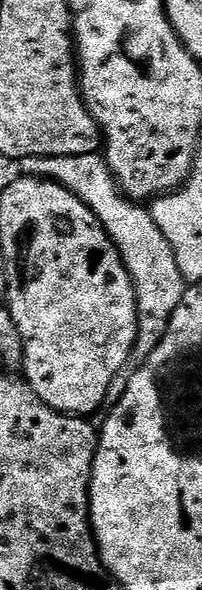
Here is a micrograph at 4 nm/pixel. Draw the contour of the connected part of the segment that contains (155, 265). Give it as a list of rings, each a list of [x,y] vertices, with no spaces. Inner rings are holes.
[[[97,152],[87,154],[86,156],[50,156],[49,158],[22,158],[19,159],[19,173],[24,176],[34,178],[46,178],[65,186],[66,189],[78,196],[82,204],[94,212],[94,216],[106,228],[106,232],[112,237],[112,243],[118,248],[120,258],[128,270],[128,275],[132,278],[132,287],[136,293],[136,315],[138,324],[136,325],[136,346],[132,350],[131,361],[139,364],[144,362],[154,348],[157,348],[158,342],[162,336],[167,333],[167,324],[174,316],[174,308],[182,304],[182,296],[186,289],[186,283],[182,272],[178,272],[178,260],[174,260],[174,248],[166,236],[162,236],[162,231],[158,229],[158,224],[154,224],[154,216],[147,205],[141,204],[128,197],[121,190],[116,182],[116,177],[112,175],[112,170],[108,167],[108,160],[103,153]]]

